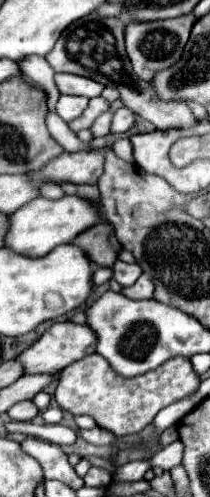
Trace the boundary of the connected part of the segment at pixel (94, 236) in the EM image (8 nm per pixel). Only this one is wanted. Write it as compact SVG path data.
M98 223L92 229L86 229L84 233L76 235L72 245L80 247L88 255L88 259L98 267L112 267L118 253L108 243L110 231L112 227L108 223Z

